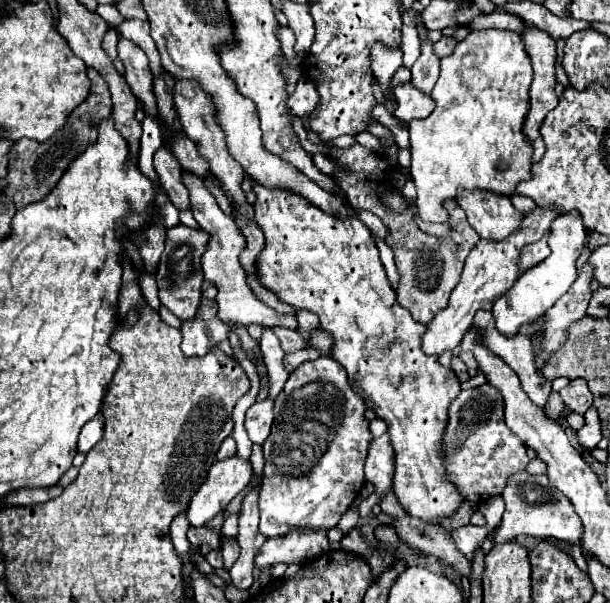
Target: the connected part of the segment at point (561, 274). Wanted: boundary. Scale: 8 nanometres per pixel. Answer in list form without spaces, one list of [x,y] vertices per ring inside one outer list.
[[[571,212],[571,214],[561,214],[559,218],[553,220],[551,224],[551,236],[549,236],[549,248],[551,248],[551,256],[545,258],[543,262],[539,262],[537,266],[533,266],[531,270],[527,270],[519,282],[515,282],[515,286],[511,290],[507,290],[507,294],[499,296],[493,302],[493,316],[495,316],[495,326],[497,330],[507,336],[513,338],[519,334],[519,328],[523,324],[531,324],[535,322],[539,316],[545,314],[545,310],[549,310],[575,282],[577,272],[575,272],[575,262],[583,252],[583,240],[587,236],[587,230],[581,224],[581,216],[579,212]]]

